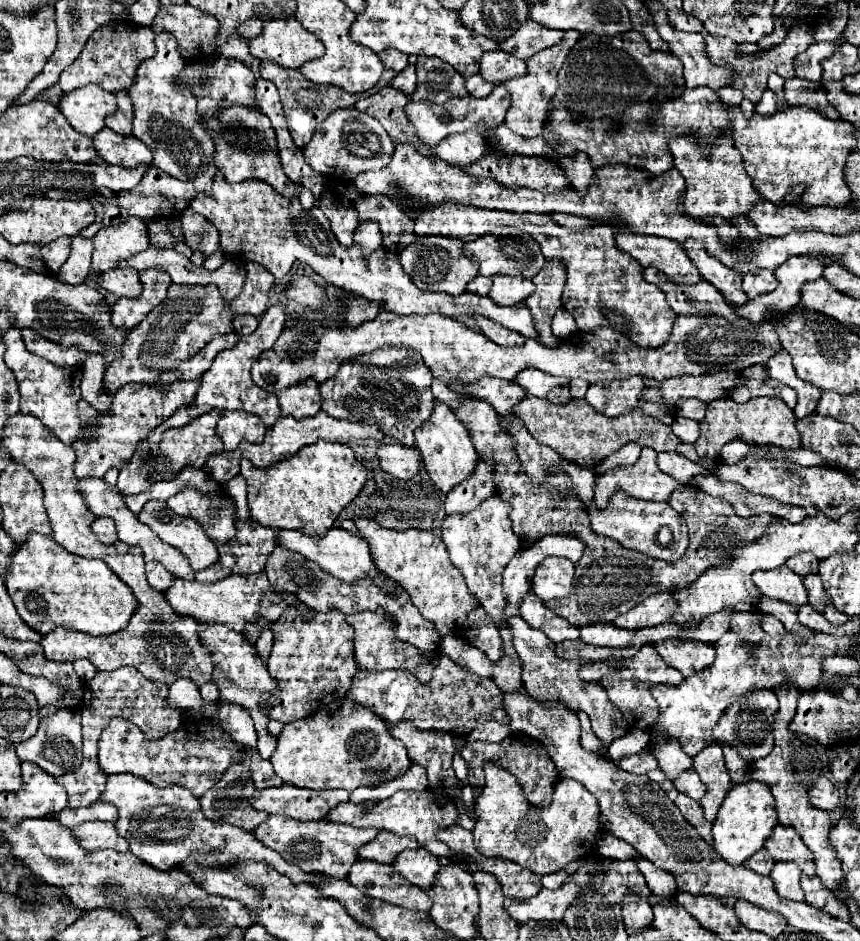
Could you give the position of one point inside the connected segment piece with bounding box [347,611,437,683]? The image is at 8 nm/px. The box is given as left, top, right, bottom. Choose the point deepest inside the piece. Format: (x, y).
(376, 648)

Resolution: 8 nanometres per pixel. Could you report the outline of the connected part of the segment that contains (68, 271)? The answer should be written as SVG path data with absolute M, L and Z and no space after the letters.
M77 235L71 245L71 255L63 265L63 271L59 271L57 279L69 285L85 283L85 277L89 275L91 267L91 253L93 253L93 241Z

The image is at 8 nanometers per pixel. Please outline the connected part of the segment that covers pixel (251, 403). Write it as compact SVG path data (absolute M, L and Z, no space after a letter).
M277 303L277 305L269 307L269 309L263 313L257 329L255 329L251 335L241 337L241 341L239 341L235 347L231 347L231 349L227 349L227 351L221 351L221 353L213 359L211 367L205 371L205 375L203 375L203 379L201 379L201 387L199 387L199 391L197 391L195 403L193 403L191 407L179 409L171 419L167 419L167 423L163 423L163 427L165 427L165 429L169 429L169 427L185 427L185 425L189 425L193 419L201 417L203 413L207 413L207 411L211 411L211 409L217 409L217 411L241 409L241 411L247 411L247 413L257 415L257 417L265 423L267 429L273 427L273 425L277 423L277 419L281 417L279 401L277 401L277 397L271 395L269 391L259 391L259 387L253 383L249 371L251 371L253 361L255 361L263 351L267 351L267 349L273 347L273 343L277 341L277 337L279 337L281 331L285 329L285 321L287 321L287 307L285 307L285 305Z

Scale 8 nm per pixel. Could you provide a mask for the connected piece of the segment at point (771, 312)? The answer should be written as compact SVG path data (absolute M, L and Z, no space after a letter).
M797 255L797 257L791 257L787 263L783 263L783 267L777 267L773 273L775 273L775 279L777 279L777 289L773 293L767 293L767 295L761 295L757 299L749 299L749 303L741 305L741 307L733 307L735 315L741 317L741 319L747 319L751 323L761 323L763 319L769 319L769 317L777 317L777 315L787 315L793 311L795 303L799 303L799 287L805 283L805 281L815 281L823 275L823 269L827 267L827 259L825 257L811 257L811 255Z

